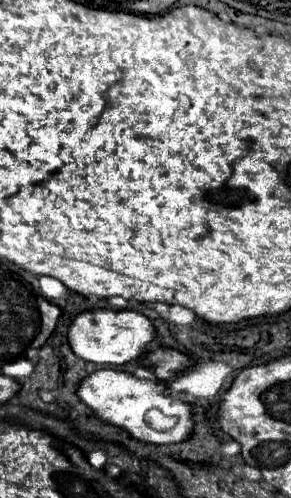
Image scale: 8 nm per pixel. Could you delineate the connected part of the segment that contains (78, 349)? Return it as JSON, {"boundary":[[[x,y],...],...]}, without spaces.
{"boundary":[[[96,310],[78,314],[68,328],[68,342],[76,356],[94,364],[122,366],[142,358],[156,340],[156,328],[150,318],[132,310]]]}

